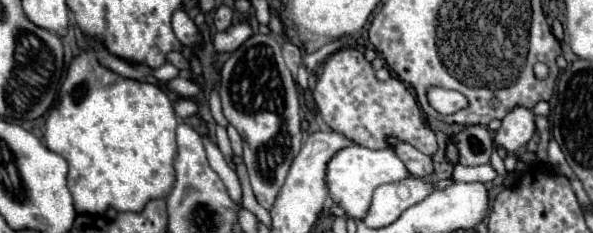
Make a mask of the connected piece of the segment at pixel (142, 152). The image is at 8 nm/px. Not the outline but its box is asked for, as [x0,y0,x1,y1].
[44,51,178,215]

